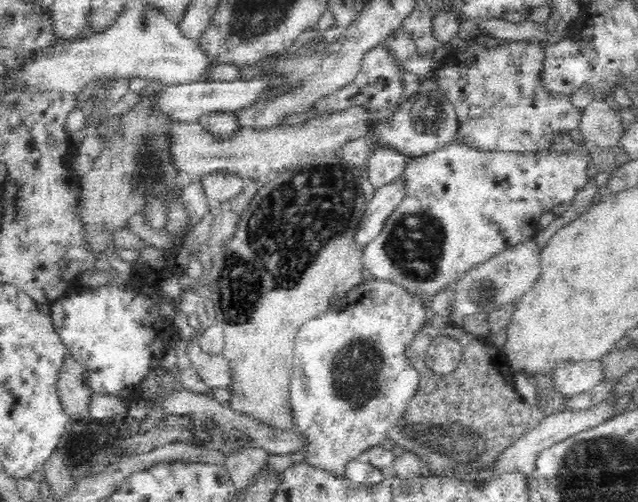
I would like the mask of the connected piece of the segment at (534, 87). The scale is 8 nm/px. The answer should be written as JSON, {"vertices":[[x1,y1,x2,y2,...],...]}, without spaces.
{"vertices":[[473,39,467,41,469,47,465,51,458,51,457,49,449,52,443,60,440,61,439,67,435,71,435,81,439,85,439,90,442,90,449,100,454,104,456,109,456,115,458,116,458,131,456,132,455,142,461,144,467,144,476,150,481,151,541,151,541,149,551,148,551,138,554,134,569,133,570,130,578,128,582,110,573,106,570,103,570,99,555,100,552,98,541,84,541,72,543,72,543,61,545,60,544,51,541,49,540,44,533,39,511,39,509,43,503,43,502,45,495,45,495,47,489,49,489,47,483,47,483,44,479,44,477,40]]}

